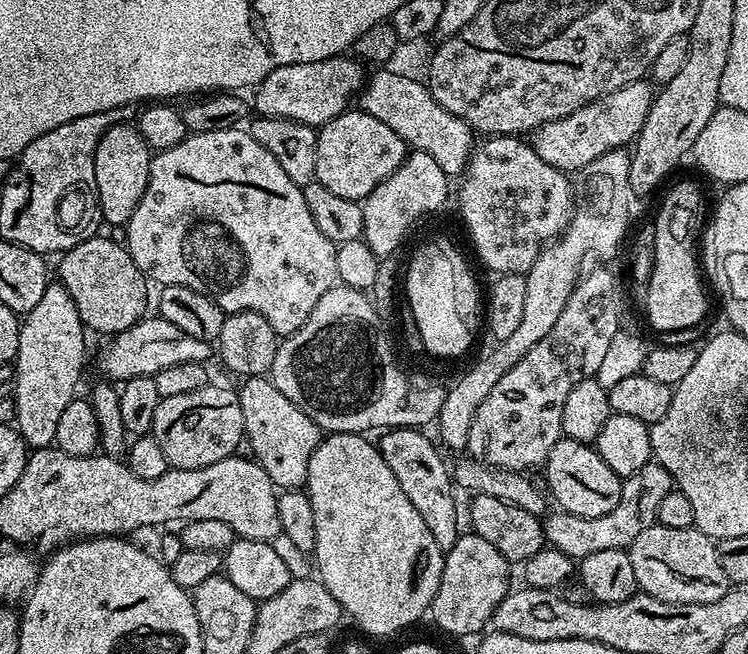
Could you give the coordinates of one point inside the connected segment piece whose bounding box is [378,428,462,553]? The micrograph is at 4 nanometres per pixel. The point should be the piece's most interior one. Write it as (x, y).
(429, 484)

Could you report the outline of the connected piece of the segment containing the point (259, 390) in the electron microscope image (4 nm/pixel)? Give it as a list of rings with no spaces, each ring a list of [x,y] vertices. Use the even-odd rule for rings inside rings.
[[[267,375],[249,376],[241,384],[244,385],[238,388],[238,395],[242,406],[242,422],[244,423],[246,444],[252,447],[253,453],[251,452],[251,455],[256,463],[262,466],[262,470],[266,470],[270,482],[276,485],[277,489],[303,489],[308,482],[310,458],[316,447],[320,445],[322,430],[306,413],[298,410],[298,406],[294,406],[294,402],[290,402],[290,398],[286,398],[286,394],[282,394],[282,390],[278,390],[278,386],[274,386]]]

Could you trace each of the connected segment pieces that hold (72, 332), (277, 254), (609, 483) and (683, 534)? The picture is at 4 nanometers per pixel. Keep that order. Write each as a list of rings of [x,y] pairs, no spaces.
[[[59,282],[49,283],[38,306],[23,313],[14,361],[17,406],[14,424],[29,449],[46,448],[55,441],[62,410],[77,399],[76,387],[84,368],[84,336],[86,329],[78,318],[78,306],[74,306],[74,298]]]
[[[240,126],[210,134],[193,132],[178,146],[155,153],[146,194],[142,194],[142,202],[128,219],[126,231],[128,253],[149,281],[198,290],[225,314],[262,314],[280,338],[298,330],[310,310],[318,306],[318,298],[337,283],[337,245],[318,230],[318,222],[314,222],[314,214],[306,206],[303,187],[290,182],[274,154],[254,142],[251,131]]]
[[[562,436],[550,448],[542,466],[543,472],[547,491],[555,505],[561,511],[576,514],[578,517],[601,517],[608,514],[621,497],[622,478],[614,474],[614,470],[602,461],[595,447],[580,443],[576,439]]]
[[[654,523],[626,549],[630,563],[634,566],[636,587],[643,595],[653,596],[662,602],[671,604],[705,604],[722,598],[730,591],[730,581],[726,570],[722,570],[722,562],[718,558],[717,541],[702,534],[696,527],[686,530],[670,530],[670,526]]]

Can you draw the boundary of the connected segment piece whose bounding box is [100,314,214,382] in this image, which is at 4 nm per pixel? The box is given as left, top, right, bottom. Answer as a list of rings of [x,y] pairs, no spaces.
[[[158,314],[140,320],[130,326],[130,330],[119,332],[105,344],[108,345],[100,352],[100,368],[112,382],[123,382],[139,376],[155,376],[158,370],[166,370],[169,366],[178,366],[182,362],[204,364],[207,356],[214,352],[209,341],[182,334],[182,330],[174,326],[174,322],[166,322]]]

